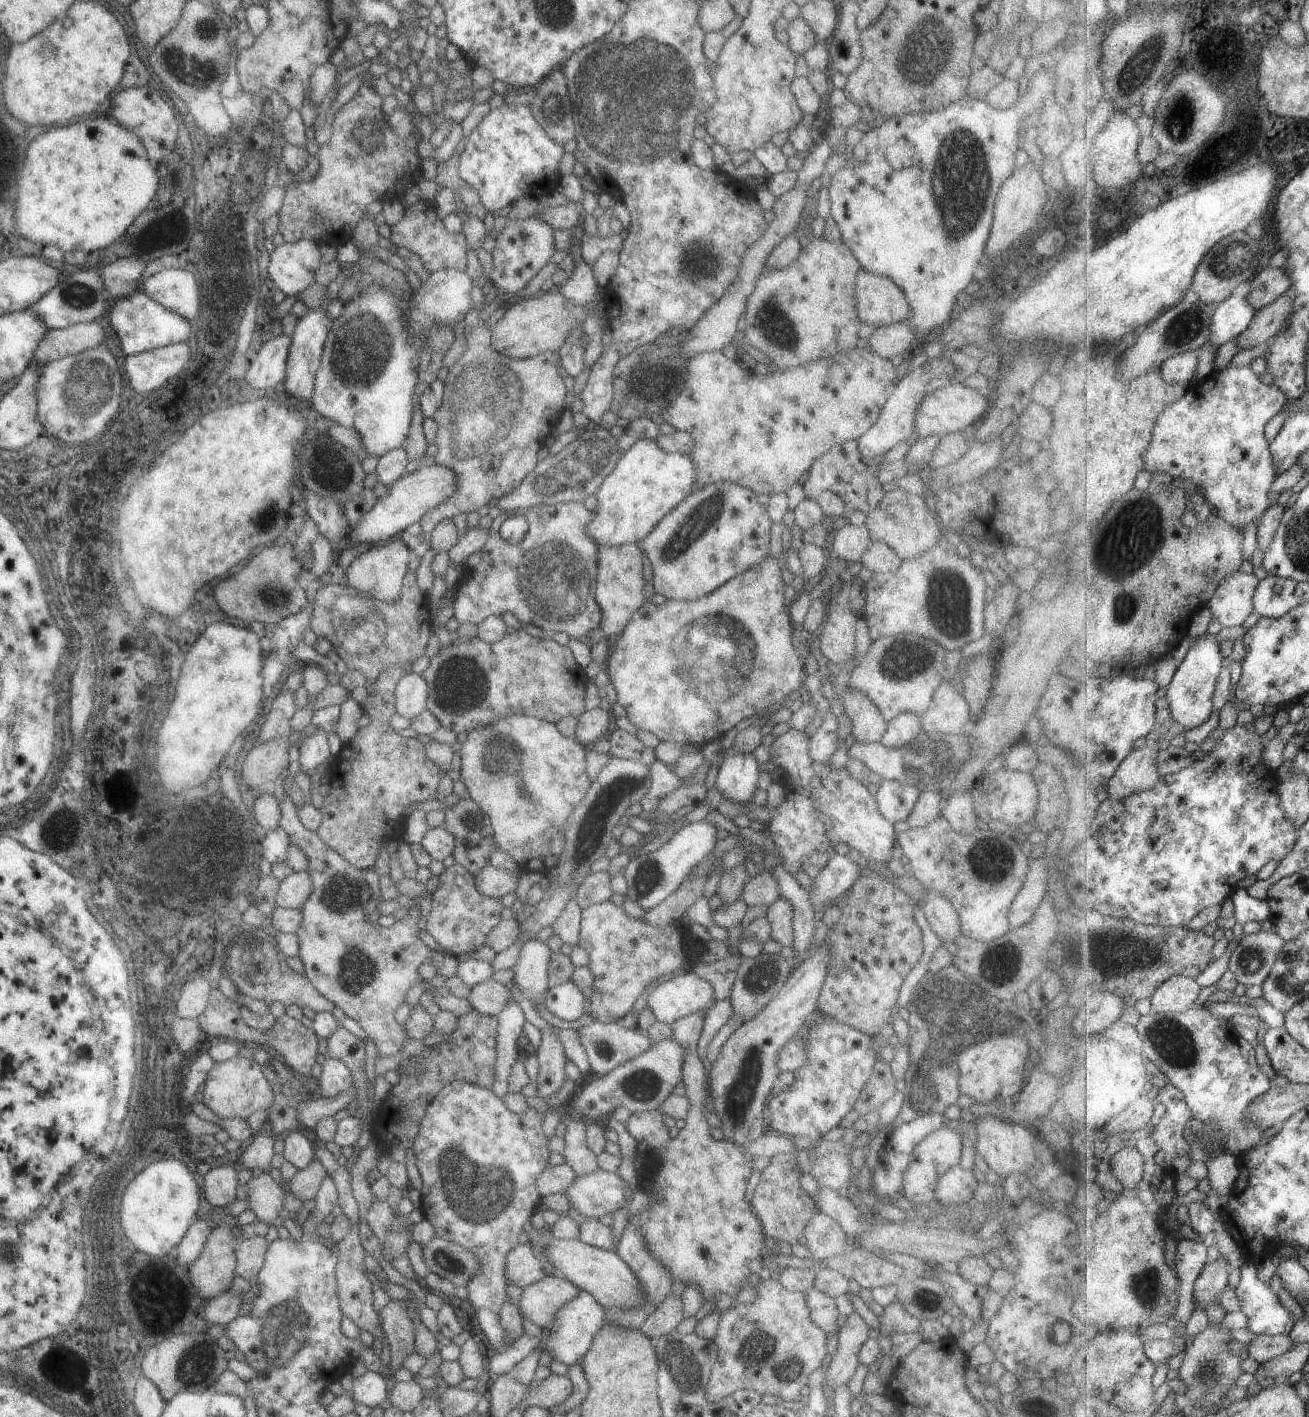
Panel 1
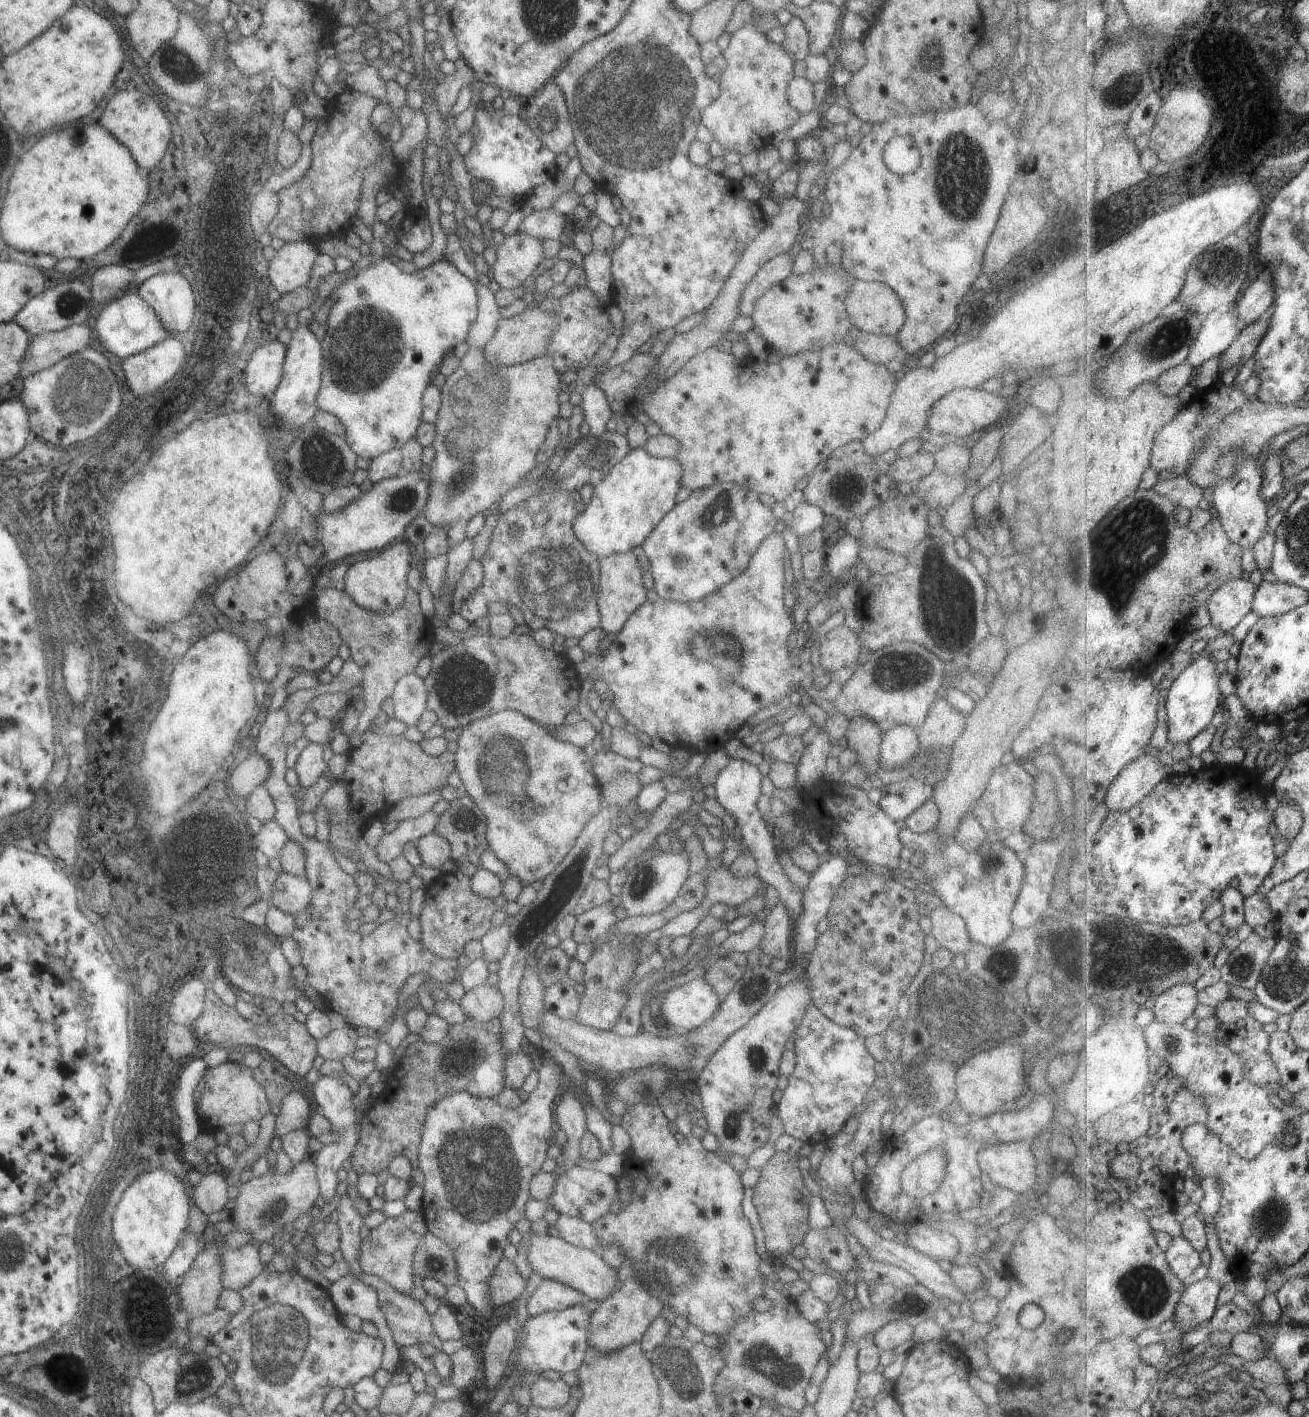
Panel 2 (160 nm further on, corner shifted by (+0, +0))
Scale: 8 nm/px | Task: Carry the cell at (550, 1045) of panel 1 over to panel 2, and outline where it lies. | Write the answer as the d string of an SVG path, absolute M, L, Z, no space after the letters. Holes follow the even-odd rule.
M556 1062L538 1065L538 1083L528 1098L513 1108L498 1105L494 1098L476 1097L455 1091L439 1099L426 1111L420 1130L416 1154L417 1168L422 1172L421 1211L426 1232L442 1240L453 1253L456 1262L456 1285L463 1289L465 1301L493 1323L494 1307L489 1304L487 1279L502 1259L507 1233L523 1216L524 1204L530 1199L528 1182L540 1170L547 1148L553 1143L551 1112L555 1100L567 1085Z

